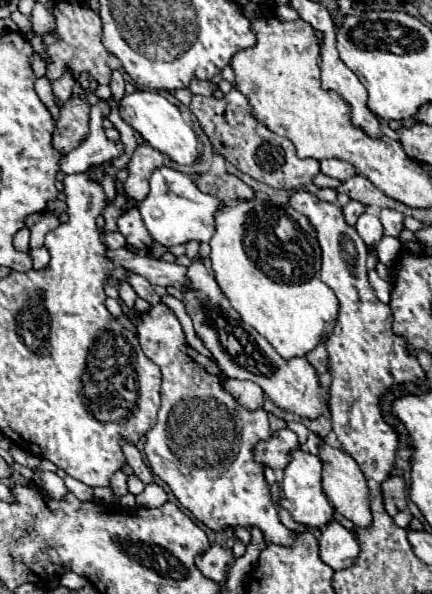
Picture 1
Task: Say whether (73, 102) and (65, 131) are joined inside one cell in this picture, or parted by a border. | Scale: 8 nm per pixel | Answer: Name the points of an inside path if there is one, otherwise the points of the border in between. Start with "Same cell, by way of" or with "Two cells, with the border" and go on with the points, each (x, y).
Same cell, by way of (67, 114), (61, 130)

